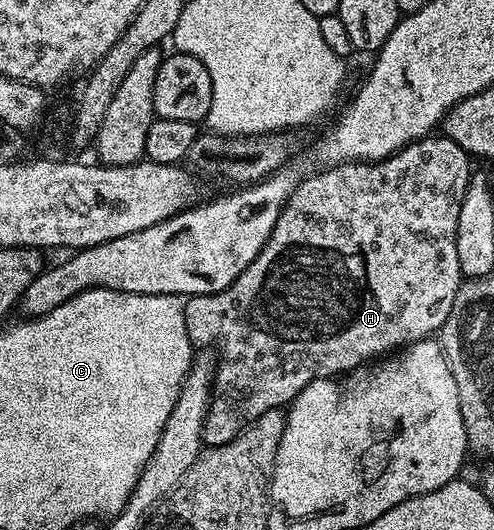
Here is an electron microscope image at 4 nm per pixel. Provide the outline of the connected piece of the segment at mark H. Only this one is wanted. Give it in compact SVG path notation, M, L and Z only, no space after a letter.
M441 133L418 139L377 163L341 163L338 167L319 170L319 175L303 178L289 201L282 207L280 217L256 261L236 277L228 289L211 295L191 295L184 303L184 323L188 325L188 337L198 349L213 349L216 355L214 385L210 397L210 408L204 421L202 442L206 447L219 447L232 441L250 424L259 422L270 412L285 408L313 379L341 377L347 371L355 371L379 357L389 356L399 349L429 339L441 332L448 313L452 313L452 301L464 282L460 269L460 257L456 257L456 221L460 221L460 205L468 189L472 174L471 156L467 155L456 141Z

